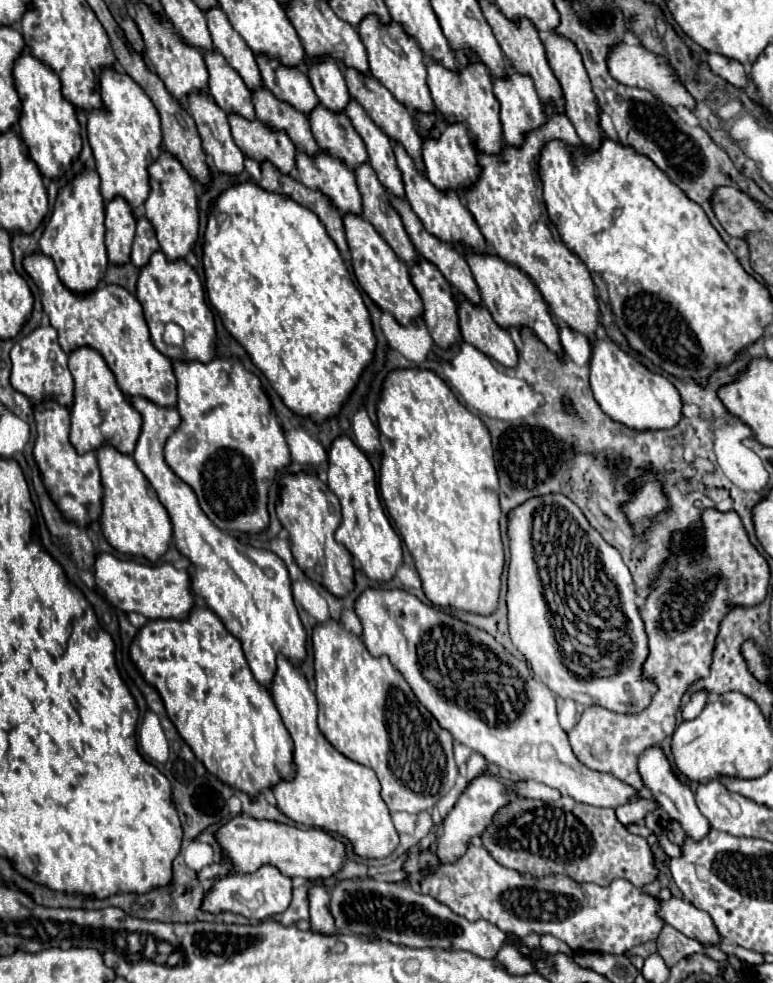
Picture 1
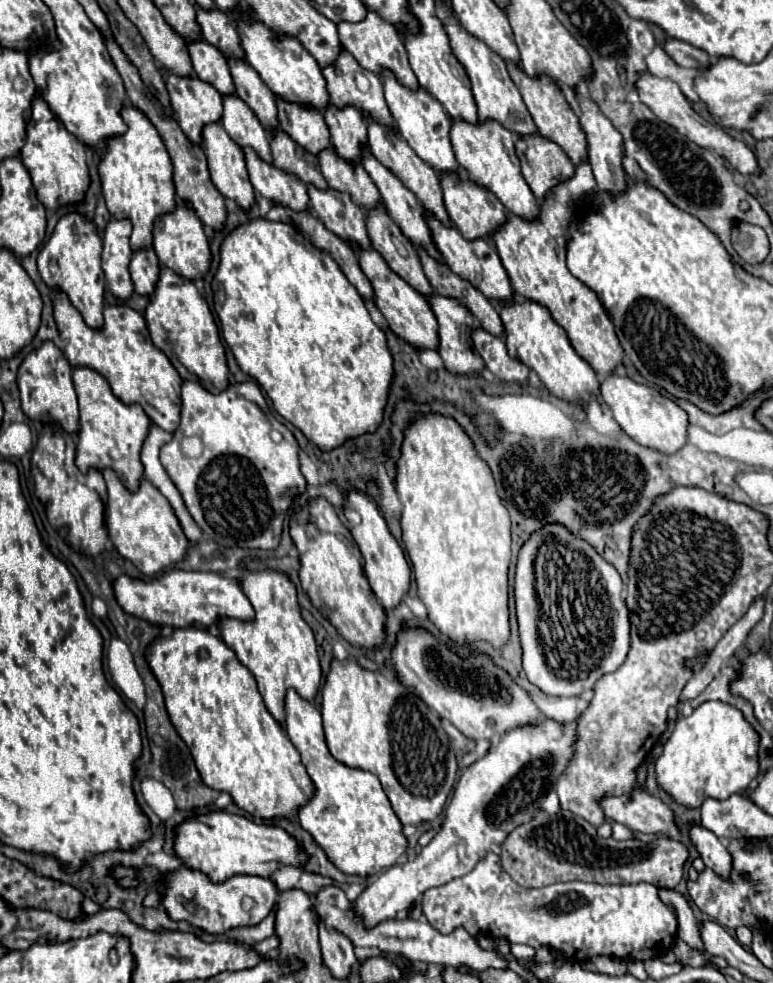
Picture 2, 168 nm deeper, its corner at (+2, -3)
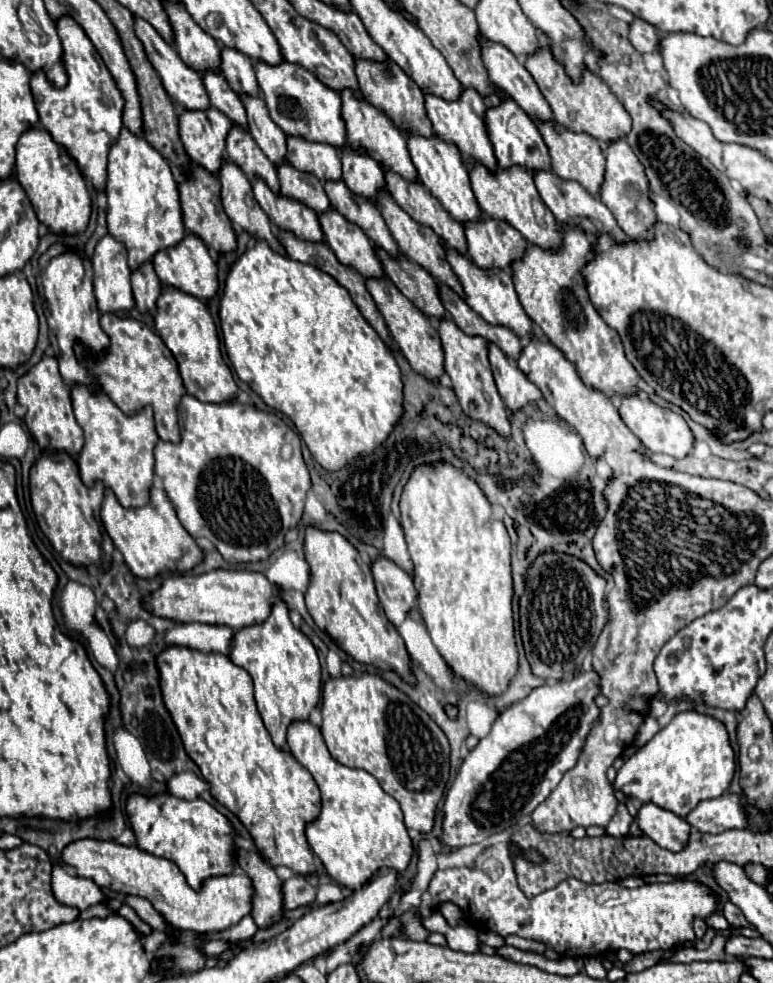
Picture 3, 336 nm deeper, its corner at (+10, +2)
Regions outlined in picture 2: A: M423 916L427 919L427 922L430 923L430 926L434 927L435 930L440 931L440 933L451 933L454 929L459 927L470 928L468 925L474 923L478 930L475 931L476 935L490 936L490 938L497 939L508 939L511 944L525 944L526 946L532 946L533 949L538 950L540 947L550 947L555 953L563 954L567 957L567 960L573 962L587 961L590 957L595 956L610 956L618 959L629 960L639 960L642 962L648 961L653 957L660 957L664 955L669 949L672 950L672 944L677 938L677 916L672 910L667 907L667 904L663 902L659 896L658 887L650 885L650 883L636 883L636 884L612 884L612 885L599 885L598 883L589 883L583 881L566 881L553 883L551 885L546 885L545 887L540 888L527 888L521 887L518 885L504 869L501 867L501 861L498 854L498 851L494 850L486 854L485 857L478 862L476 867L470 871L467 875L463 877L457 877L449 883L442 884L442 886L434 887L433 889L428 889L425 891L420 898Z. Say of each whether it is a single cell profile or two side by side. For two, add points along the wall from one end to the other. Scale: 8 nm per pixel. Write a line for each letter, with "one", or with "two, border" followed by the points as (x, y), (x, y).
A: one

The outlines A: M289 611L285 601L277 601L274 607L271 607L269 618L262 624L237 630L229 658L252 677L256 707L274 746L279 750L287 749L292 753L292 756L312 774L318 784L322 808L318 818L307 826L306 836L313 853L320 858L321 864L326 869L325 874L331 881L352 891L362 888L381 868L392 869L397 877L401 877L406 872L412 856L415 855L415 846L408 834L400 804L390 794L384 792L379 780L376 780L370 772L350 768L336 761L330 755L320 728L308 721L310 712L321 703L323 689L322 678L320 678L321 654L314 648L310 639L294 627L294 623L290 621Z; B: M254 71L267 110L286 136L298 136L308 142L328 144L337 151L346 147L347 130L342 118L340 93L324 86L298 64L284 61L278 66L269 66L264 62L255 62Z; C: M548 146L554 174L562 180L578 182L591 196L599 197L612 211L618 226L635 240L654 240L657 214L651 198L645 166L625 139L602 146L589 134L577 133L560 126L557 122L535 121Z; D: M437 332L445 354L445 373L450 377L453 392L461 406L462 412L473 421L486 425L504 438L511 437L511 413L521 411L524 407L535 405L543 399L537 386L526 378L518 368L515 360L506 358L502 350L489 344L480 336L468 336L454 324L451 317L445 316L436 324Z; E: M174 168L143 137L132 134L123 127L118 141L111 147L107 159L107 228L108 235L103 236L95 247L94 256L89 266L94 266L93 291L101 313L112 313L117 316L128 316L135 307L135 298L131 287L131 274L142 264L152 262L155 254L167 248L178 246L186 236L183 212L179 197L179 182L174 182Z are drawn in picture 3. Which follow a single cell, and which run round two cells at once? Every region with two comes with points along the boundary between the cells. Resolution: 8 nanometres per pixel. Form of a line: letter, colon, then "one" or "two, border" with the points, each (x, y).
A: two, border (307, 721), (294, 721), (287, 728), (287, 748)
B: one
C: two, border (604, 146), (602, 152), (605, 157), (605, 168), (603, 182), (599, 187), (599, 196)
D: two, border (489, 344), (488, 361), (493, 380), (497, 393), (508, 410)
E: two, border (109, 233), (125, 248), (127, 264), (132, 271)

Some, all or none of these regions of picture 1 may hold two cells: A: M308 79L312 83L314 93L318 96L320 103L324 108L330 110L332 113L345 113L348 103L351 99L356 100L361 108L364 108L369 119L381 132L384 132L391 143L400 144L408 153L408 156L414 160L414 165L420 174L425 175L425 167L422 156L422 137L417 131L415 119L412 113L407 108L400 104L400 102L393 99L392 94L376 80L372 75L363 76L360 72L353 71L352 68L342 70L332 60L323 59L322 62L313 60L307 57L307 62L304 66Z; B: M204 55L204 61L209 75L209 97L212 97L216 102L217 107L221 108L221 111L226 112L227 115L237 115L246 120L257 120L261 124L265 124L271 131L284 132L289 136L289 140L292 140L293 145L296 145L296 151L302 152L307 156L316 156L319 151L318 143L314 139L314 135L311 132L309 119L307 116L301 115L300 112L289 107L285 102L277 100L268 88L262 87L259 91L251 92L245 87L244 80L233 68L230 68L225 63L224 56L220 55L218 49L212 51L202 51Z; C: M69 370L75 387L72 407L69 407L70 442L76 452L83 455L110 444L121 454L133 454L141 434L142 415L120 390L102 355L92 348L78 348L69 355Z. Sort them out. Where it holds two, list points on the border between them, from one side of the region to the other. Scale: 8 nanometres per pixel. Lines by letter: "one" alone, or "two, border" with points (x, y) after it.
A: two, border (343, 70), (342, 75), (351, 98)
B: two, border (251, 92), (253, 106), (256, 119)
C: one

